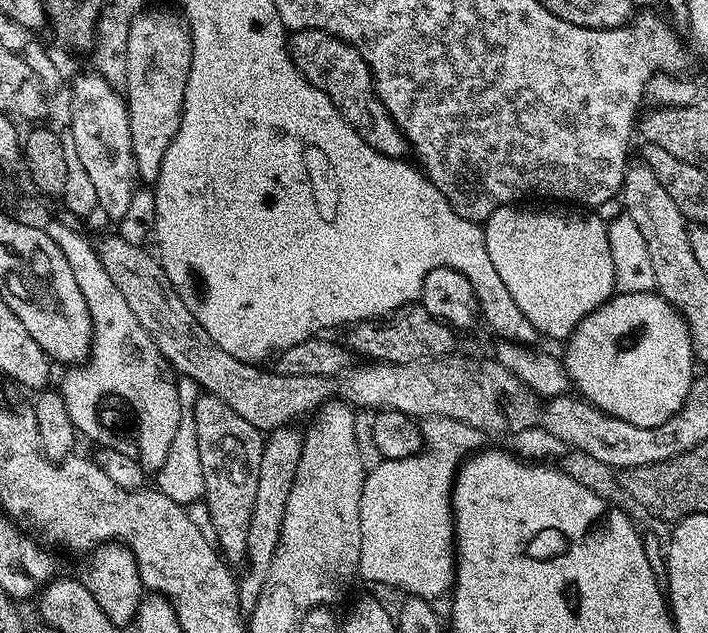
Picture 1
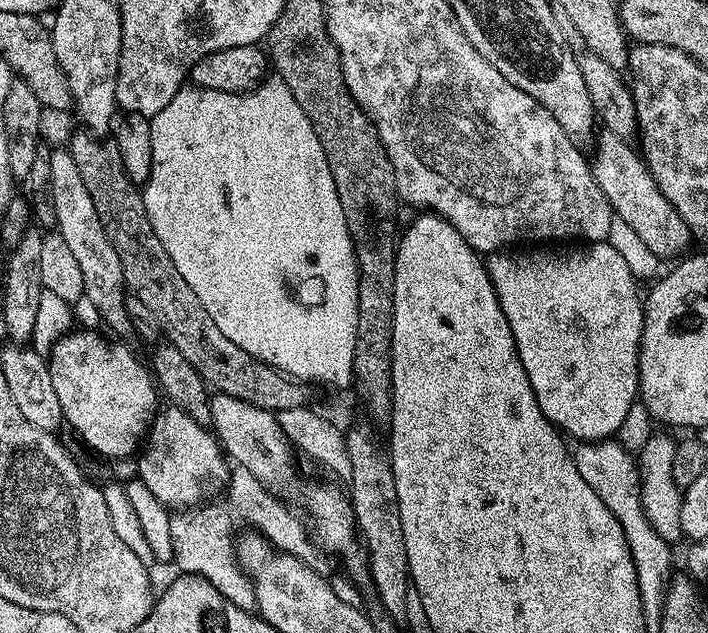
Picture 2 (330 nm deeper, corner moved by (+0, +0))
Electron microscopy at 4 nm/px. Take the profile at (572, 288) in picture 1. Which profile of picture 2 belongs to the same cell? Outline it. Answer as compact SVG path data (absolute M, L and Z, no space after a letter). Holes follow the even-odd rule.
M588 242L583 246L576 246L580 248L572 248L569 252L543 252L543 247L536 246L533 252L516 252L520 250L501 250L499 252L493 252L487 257L486 263L488 265L488 273L492 279L492 284L496 288L496 297L498 302L502 306L502 314L506 314L506 322L510 322L510 330L514 334L514 342L516 343L516 349L518 350L518 358L522 362L522 366L526 370L526 374L530 378L530 386L534 390L536 395L536 401L538 406L542 410L542 414L546 414L548 421L554 425L559 426L569 437L573 436L573 441L576 442L599 442L601 440L607 440L609 438L615 437L626 419L626 414L629 413L630 408L633 403L638 400L638 393L640 391L640 339L642 338L642 330L644 329L644 306L642 303L642 292L640 292L636 287L638 287L638 281L635 276L630 274L630 266L626 266L625 260L622 258L622 254L618 254L618 250L614 250L614 246L607 242Z

